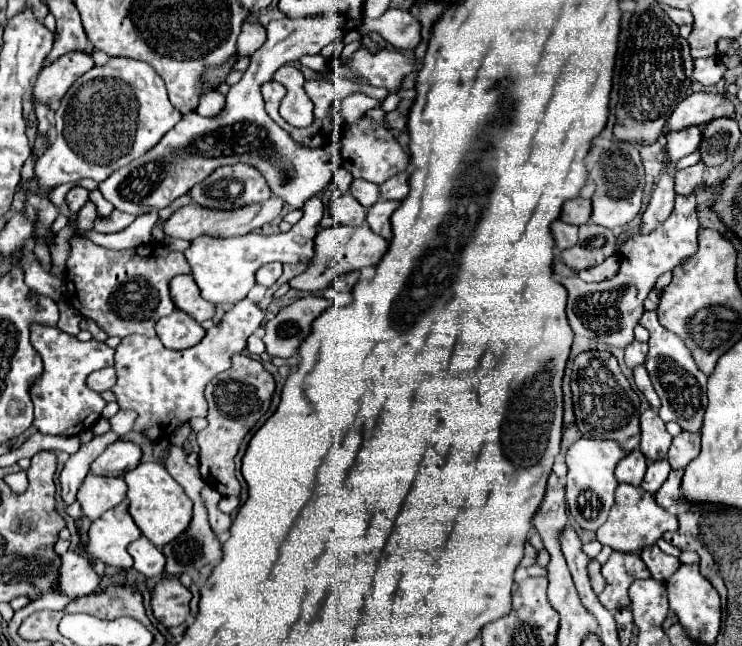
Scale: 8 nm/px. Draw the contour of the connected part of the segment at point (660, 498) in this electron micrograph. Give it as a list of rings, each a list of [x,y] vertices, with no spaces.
[[[678,469],[678,471],[672,471],[670,477],[664,481],[662,489],[656,493],[656,503],[664,509],[672,507],[678,499],[680,499],[680,481],[682,481],[682,475],[684,471]]]

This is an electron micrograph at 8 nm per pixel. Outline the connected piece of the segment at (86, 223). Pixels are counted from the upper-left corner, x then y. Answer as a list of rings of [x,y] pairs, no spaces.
[[[88,201],[88,203],[78,211],[76,227],[80,227],[80,229],[92,229],[94,217],[98,217],[98,213],[96,213],[96,205],[94,205],[92,201]]]

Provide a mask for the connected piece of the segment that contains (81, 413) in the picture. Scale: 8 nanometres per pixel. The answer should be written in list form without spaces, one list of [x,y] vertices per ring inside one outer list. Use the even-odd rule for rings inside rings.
[[[32,325],[32,347],[44,361],[42,377],[32,385],[30,395],[34,401],[34,427],[48,435],[80,435],[82,431],[90,429],[98,419],[106,405],[106,401],[86,387],[86,377],[104,367],[114,365],[114,349],[106,343],[98,343],[94,339],[82,343],[76,337],[60,331],[58,327],[44,327]]]

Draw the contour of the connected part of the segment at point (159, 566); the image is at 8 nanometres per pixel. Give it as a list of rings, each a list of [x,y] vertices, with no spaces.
[[[146,537],[136,539],[130,547],[128,553],[134,557],[134,569],[146,577],[158,577],[164,573],[166,557],[164,553],[152,545]]]

